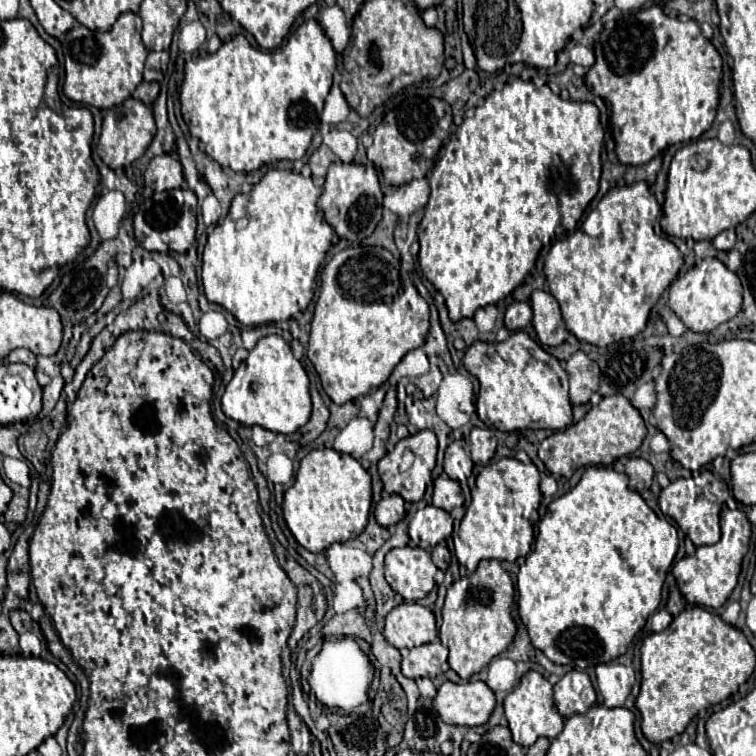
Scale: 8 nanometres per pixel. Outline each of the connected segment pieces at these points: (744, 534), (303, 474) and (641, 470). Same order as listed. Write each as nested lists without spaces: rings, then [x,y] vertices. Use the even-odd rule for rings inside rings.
[[[724,508],[720,514],[722,538],[712,546],[700,546],[692,556],[684,556],[672,568],[680,594],[696,606],[706,608],[720,608],[728,596],[732,594],[741,570],[741,564],[750,544],[752,526],[742,510],[728,510]]]
[[[318,448],[302,458],[294,484],[284,492],[282,512],[296,542],[308,552],[318,554],[336,542],[360,536],[368,524],[370,506],[370,474],[360,466],[360,462],[332,448]]]
[[[632,456],[626,462],[626,474],[630,478],[630,488],[632,490],[646,490],[652,484],[654,478],[654,470],[650,466],[650,462],[646,462],[644,458],[636,458]]]

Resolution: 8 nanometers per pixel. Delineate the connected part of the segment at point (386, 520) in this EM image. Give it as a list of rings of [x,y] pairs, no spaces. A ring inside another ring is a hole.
[[[384,494],[374,508],[374,516],[380,526],[400,522],[404,518],[404,500],[398,494]]]

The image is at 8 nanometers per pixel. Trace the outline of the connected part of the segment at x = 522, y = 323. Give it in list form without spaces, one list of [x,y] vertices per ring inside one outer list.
[[[514,302],[508,306],[506,314],[504,314],[504,326],[510,332],[518,332],[522,328],[526,328],[526,324],[532,320],[532,308],[528,302]]]

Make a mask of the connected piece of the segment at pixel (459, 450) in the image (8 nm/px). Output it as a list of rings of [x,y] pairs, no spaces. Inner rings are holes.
[[[454,440],[445,453],[443,470],[450,478],[459,482],[465,499],[464,508],[467,508],[472,500],[467,481],[474,467],[468,444],[464,440]]]

